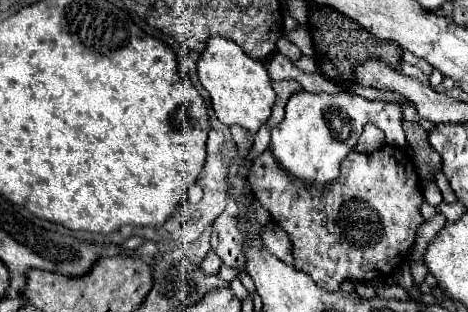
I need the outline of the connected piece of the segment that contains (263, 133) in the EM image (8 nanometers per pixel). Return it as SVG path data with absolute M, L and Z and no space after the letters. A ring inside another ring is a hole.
M268 123L262 125L262 129L258 133L254 133L254 145L252 145L252 151L250 151L250 157L256 159L262 151L266 151L270 145L270 129L268 129Z

